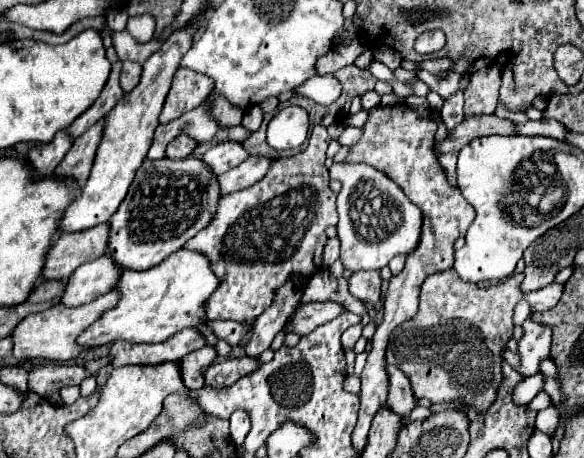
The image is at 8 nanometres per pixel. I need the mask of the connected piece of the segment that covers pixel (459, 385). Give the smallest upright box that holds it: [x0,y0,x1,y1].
[386,269,564,411]

